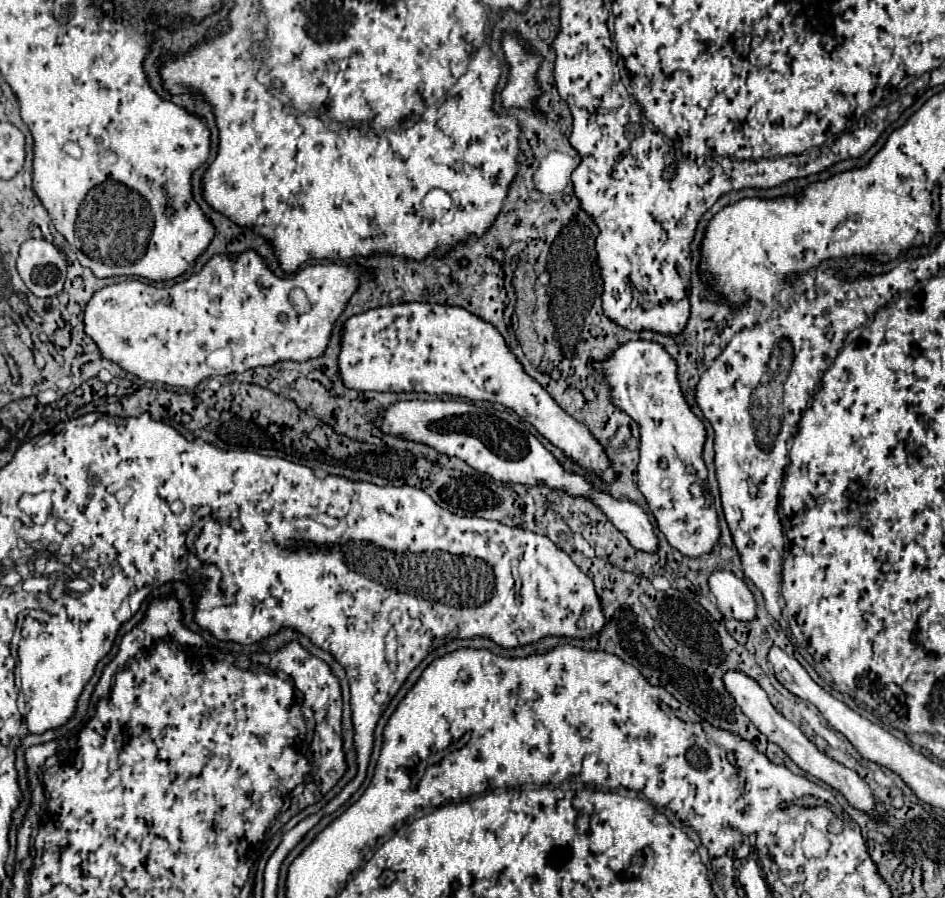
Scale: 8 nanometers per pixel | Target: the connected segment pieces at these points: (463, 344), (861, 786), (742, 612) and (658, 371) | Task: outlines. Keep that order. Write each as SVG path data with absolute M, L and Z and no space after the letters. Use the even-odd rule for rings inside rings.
M406 302L372 308L348 318L340 342L338 372L346 388L364 392L428 392L498 402L530 422L548 442L586 472L602 478L612 470L612 460L592 432L566 414L554 398L524 372L492 324L464 308Z
M726 672L724 684L726 684L726 690L736 698L738 706L742 708L742 712L750 718L750 722L752 722L762 734L766 734L770 742L778 744L804 772L808 772L808 774L820 778L822 782L830 784L830 786L832 786L834 790L838 790L854 808L864 810L864 812L868 812L868 814L872 814L872 816L878 816L878 812L874 810L876 804L874 804L874 798L872 798L872 792L870 792L868 784L866 784L854 770L850 770L850 768L846 768L846 766L842 766L842 764L838 764L836 760L832 760L832 758L828 758L824 752L820 752L820 750L800 732L798 726L794 726L794 724L792 724L790 720L786 720L780 712L776 712L774 706L772 706L770 700L768 700L766 692L756 684L756 680L748 678L748 676L740 674L740 672Z
M716 570L710 580L710 590L716 596L718 608L726 618L752 622L756 618L756 600L744 580L728 570Z
M634 340L618 348L608 360L594 364L594 368L602 370L606 384L612 386L612 404L640 424L638 486L660 532L684 556L710 554L720 540L720 526L702 460L706 430L680 392L676 362L660 344ZM688 466L694 466L694 472L688 472ZM692 484L700 484L700 496L692 494Z

